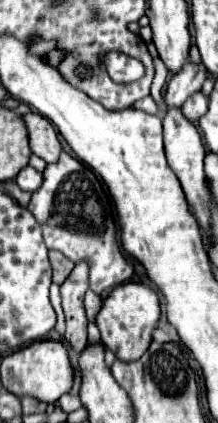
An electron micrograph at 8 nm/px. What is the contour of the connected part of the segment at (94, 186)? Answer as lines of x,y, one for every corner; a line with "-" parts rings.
62,151
56,163
46,165
44,183
38,193
32,195
28,211
32,211
36,221
42,225
44,243
48,249
62,251
74,263
84,259
90,265
90,289
94,293
108,293
132,277
134,269
124,259
118,245
118,231
104,181
82,161

